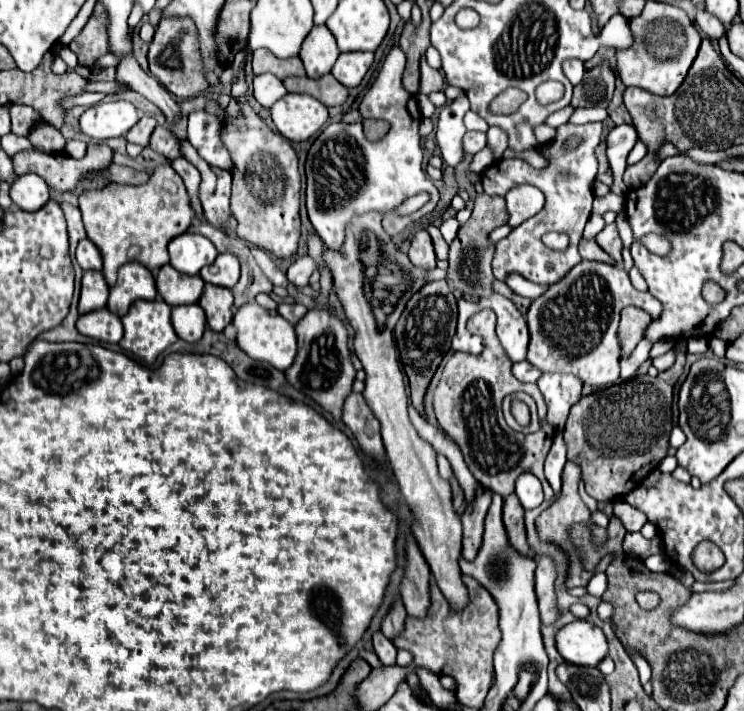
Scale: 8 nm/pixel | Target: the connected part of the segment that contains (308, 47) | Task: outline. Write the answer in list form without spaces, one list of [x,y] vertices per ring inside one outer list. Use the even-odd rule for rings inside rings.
[[[316,25],[308,33],[308,37],[302,43],[300,49],[300,59],[306,67],[306,73],[310,79],[318,79],[334,67],[340,51],[336,45],[334,35],[326,25]]]

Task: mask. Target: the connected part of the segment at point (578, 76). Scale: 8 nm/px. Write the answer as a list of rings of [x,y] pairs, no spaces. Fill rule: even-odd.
[[[577,59],[566,60],[563,63],[563,72],[573,86],[576,86],[580,81],[582,81],[585,68],[584,63]]]

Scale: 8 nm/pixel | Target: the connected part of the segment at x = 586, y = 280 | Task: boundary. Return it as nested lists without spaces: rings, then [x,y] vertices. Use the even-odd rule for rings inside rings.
[[[580,261],[562,281],[552,285],[544,295],[540,295],[536,301],[532,301],[526,319],[530,329],[530,347],[528,347],[528,361],[538,367],[540,371],[556,371],[556,373],[574,373],[584,383],[600,387],[610,385],[618,379],[620,367],[620,351],[618,351],[618,319],[620,311],[628,305],[642,307],[652,317],[658,317],[662,311],[662,305],[650,295],[634,289],[628,279],[628,271],[622,265],[606,265],[600,261]]]

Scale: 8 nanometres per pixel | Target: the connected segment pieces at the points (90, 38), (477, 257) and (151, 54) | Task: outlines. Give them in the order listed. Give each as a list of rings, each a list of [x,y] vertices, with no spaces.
[[[100,1],[94,7],[92,17],[80,31],[80,35],[68,45],[76,55],[78,63],[84,67],[92,67],[92,63],[108,53],[108,33],[106,33],[106,13]]]
[[[478,193],[474,201],[472,217],[460,225],[456,239],[450,245],[450,269],[448,269],[448,281],[462,293],[466,299],[480,299],[492,295],[492,257],[494,257],[494,245],[488,241],[488,233],[500,225],[506,223],[506,203],[504,197],[490,197],[486,193]]]
[[[160,19],[160,25],[148,49],[148,63],[150,63],[150,73],[178,99],[194,97],[210,87],[206,85],[202,75],[196,29],[190,19]]]

